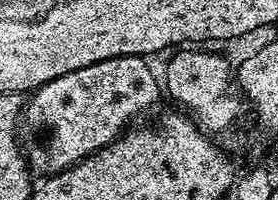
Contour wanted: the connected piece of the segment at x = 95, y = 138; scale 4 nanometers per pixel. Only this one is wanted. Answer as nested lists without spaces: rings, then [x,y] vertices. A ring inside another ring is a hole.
[[[142,57],[105,59],[101,63],[69,71],[69,75],[61,75],[45,83],[40,89],[34,90],[26,98],[17,126],[19,147],[32,174],[50,175],[65,171],[69,166],[75,165],[114,141],[132,124],[131,117],[153,108],[159,101],[159,93],[161,97],[161,81],[160,78],[159,81],[155,78],[154,71],[147,64]]]

